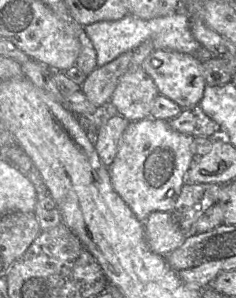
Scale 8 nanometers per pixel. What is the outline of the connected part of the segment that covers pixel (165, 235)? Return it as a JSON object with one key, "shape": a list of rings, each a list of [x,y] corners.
{"shape":[[[151,212],[143,223],[149,248],[162,256],[178,248],[186,237],[171,212]]]}

